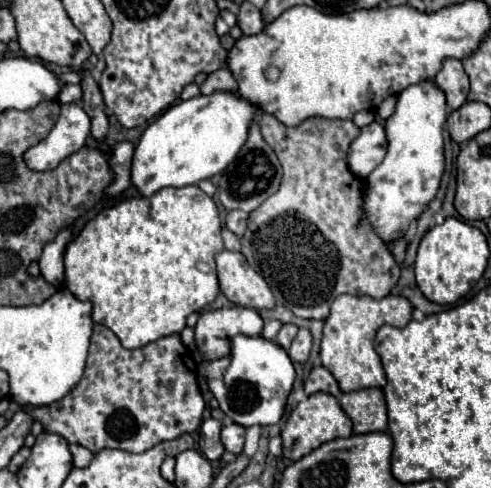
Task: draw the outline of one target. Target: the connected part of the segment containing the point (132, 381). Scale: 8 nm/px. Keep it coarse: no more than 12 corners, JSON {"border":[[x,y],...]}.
{"border":[[95,325],[81,381],[31,409],[93,453],[193,433],[205,401],[179,333],[125,349]]}

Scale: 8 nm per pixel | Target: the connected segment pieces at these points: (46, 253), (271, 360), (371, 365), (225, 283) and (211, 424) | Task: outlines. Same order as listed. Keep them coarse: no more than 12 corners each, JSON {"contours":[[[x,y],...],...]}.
{"contours":[[[71,229],[47,243],[41,255],[41,277],[63,283],[63,251]],[[229,339],[199,361],[221,411],[243,427],[279,423],[295,369],[279,343]],[[339,295],[319,355],[343,393],[385,387],[381,325],[405,327],[401,295]],[[239,251],[215,263],[221,293],[253,309],[275,305],[269,285]],[[205,419],[199,447],[209,461],[223,455],[221,421]]]}

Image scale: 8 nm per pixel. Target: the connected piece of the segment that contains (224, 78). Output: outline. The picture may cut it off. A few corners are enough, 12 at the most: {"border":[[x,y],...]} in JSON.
{"border":[[229,69],[207,75],[201,93],[237,91]]}

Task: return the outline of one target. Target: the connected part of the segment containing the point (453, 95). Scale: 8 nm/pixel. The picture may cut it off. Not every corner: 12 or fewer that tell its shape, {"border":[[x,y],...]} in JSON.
{"border":[[445,59],[435,85],[445,91],[449,109],[467,101],[469,79],[461,61]]}

